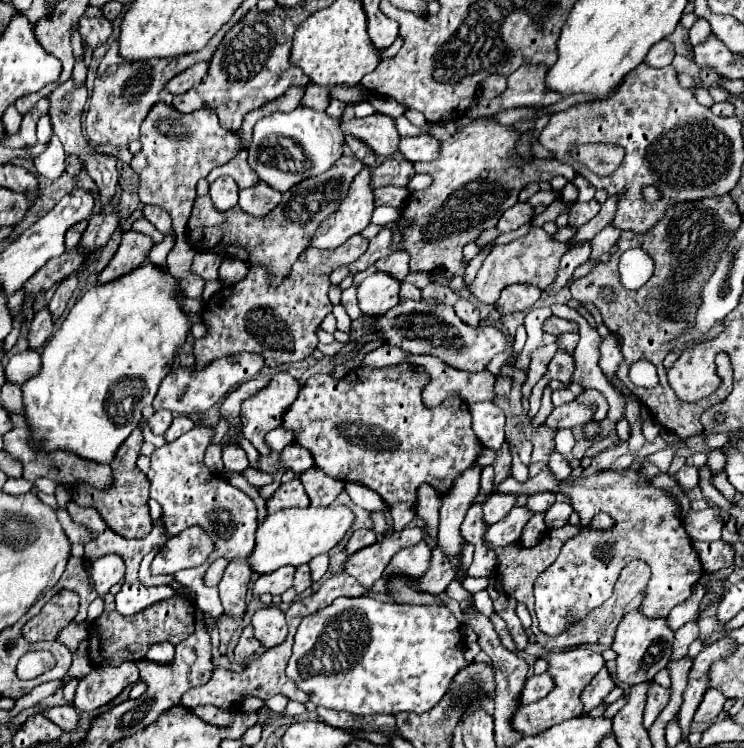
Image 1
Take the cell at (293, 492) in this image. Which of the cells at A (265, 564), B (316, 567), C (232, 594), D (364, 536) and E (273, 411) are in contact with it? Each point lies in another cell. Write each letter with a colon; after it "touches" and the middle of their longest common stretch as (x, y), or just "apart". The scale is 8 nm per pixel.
A: touches (289, 507)
B: apart
C: apart
D: apart
E: apart

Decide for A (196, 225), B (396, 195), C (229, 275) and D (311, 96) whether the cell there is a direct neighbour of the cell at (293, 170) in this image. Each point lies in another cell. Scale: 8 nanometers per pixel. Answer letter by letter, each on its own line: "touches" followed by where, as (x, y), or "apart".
A: touches (313, 176)
B: apart
C: apart
D: touches (312, 109)

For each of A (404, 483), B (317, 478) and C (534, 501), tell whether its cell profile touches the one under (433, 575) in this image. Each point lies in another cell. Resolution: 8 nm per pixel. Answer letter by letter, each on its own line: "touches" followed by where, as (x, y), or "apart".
A: apart
B: apart
C: apart

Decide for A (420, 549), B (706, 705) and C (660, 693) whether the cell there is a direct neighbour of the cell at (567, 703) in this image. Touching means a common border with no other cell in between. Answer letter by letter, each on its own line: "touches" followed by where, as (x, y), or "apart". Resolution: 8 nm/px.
A: apart
B: apart
C: apart

